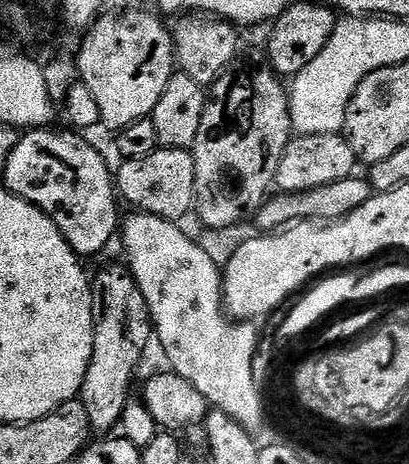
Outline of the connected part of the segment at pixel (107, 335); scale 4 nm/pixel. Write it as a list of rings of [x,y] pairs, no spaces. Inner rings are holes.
[[[125,263],[107,264],[92,276],[94,293],[94,341],[92,358],[84,374],[80,399],[88,410],[88,422],[98,434],[110,434],[121,425],[124,406],[132,398],[130,387],[141,366],[141,352],[154,330],[148,302],[140,294],[140,286]]]

